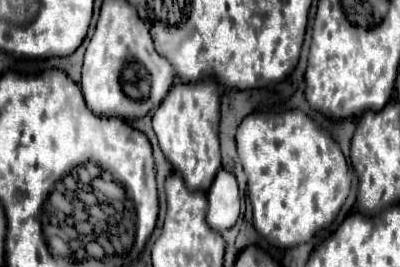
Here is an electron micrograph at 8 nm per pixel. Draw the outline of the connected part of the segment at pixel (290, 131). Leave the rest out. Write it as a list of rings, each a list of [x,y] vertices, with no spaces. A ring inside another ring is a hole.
[[[287,110],[279,116],[247,116],[237,128],[237,152],[247,174],[247,190],[253,206],[253,222],[261,236],[279,248],[293,248],[307,242],[317,230],[331,224],[349,196],[351,178],[347,160],[333,136],[315,124],[301,110]]]

